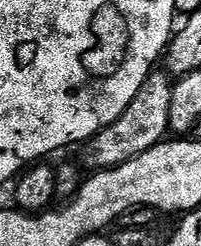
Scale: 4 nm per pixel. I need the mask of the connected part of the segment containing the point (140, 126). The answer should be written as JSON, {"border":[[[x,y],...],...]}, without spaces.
{"border":[[[151,72],[149,79],[136,91],[136,99],[128,103],[124,115],[116,119],[107,129],[102,129],[96,136],[90,138],[86,149],[86,161],[91,170],[111,169],[117,165],[123,165],[125,161],[131,161],[136,155],[148,151],[159,145],[167,134],[170,133],[168,123],[168,103],[172,103],[172,77],[169,72]]]}

